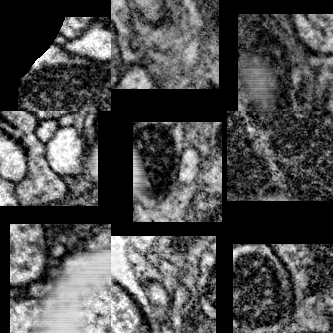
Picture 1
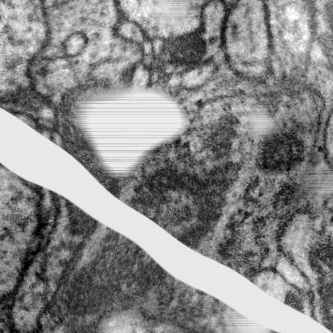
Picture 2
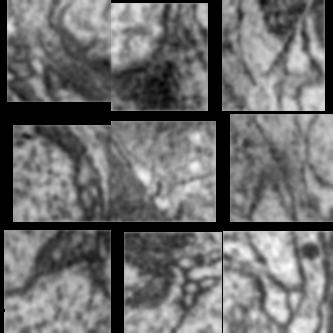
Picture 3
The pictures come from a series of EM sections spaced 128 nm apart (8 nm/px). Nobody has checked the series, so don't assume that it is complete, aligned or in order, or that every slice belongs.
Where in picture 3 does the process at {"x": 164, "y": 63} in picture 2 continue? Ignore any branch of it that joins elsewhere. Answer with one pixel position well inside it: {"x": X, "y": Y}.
{"x": 275, "y": 296}

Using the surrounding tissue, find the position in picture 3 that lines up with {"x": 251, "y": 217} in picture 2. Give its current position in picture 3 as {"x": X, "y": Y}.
{"x": 230, "y": 65}

